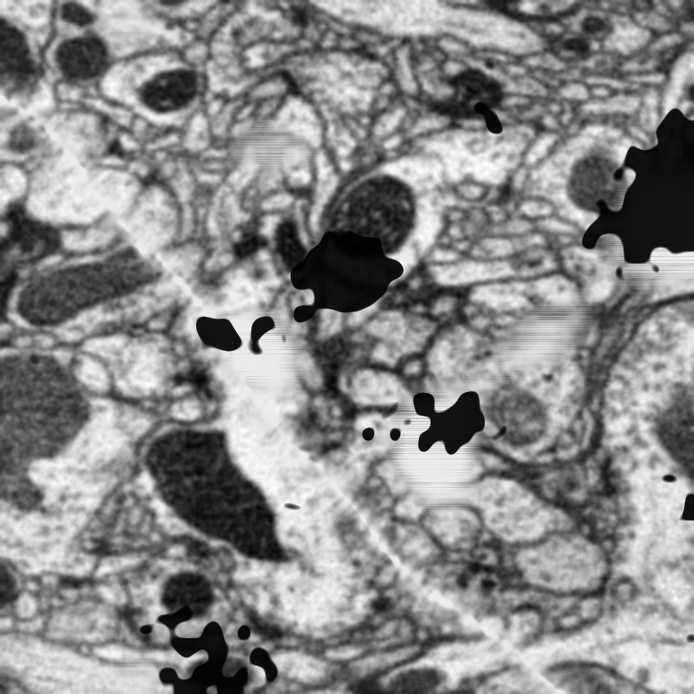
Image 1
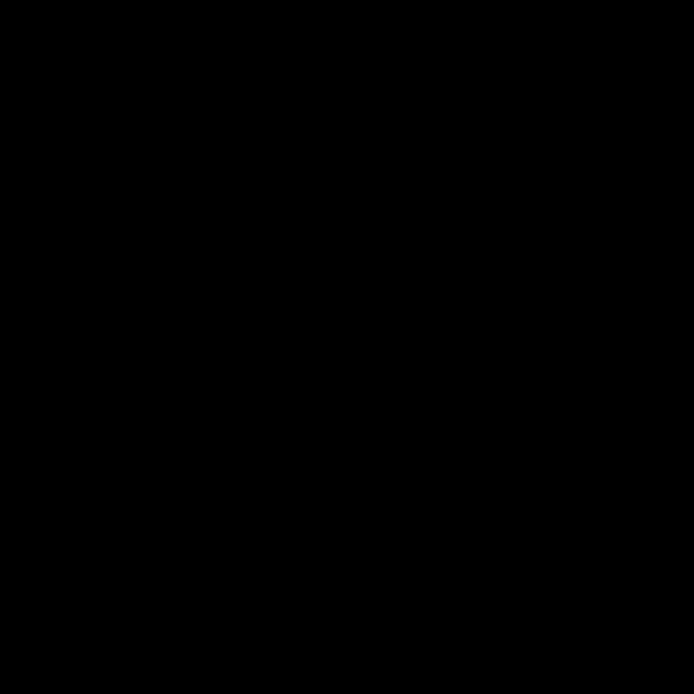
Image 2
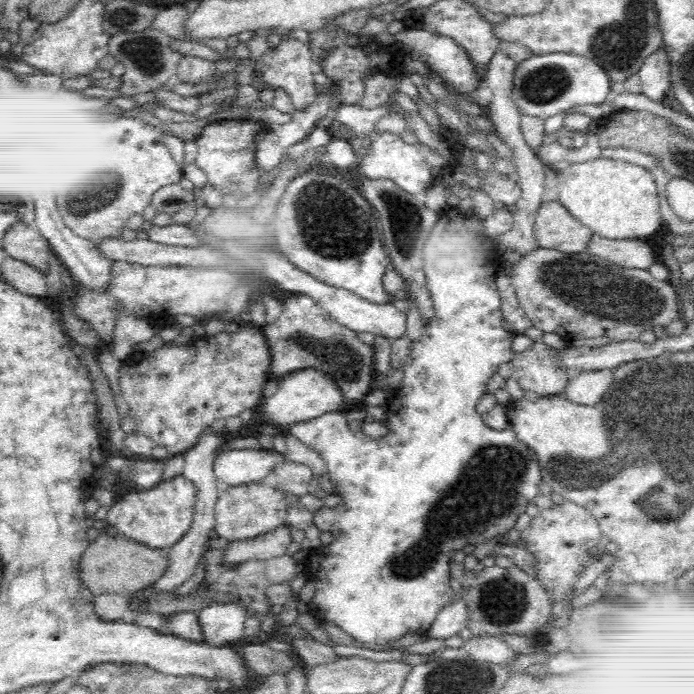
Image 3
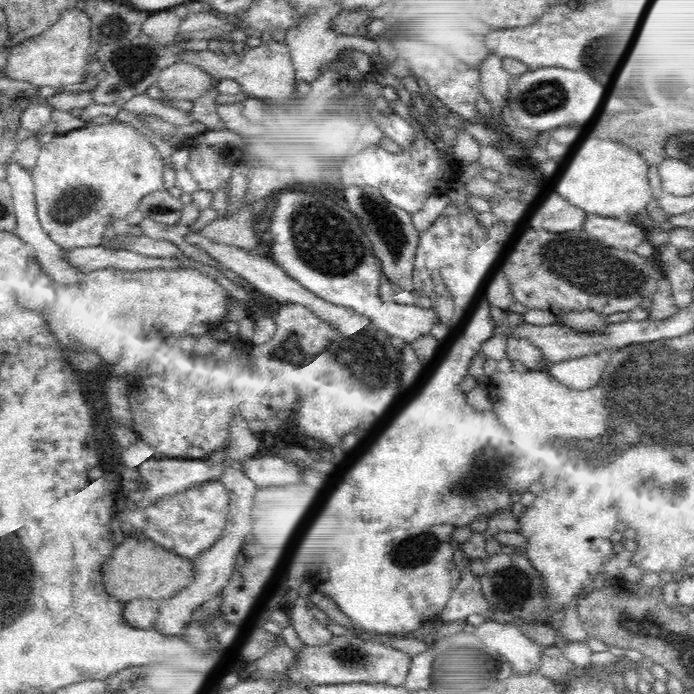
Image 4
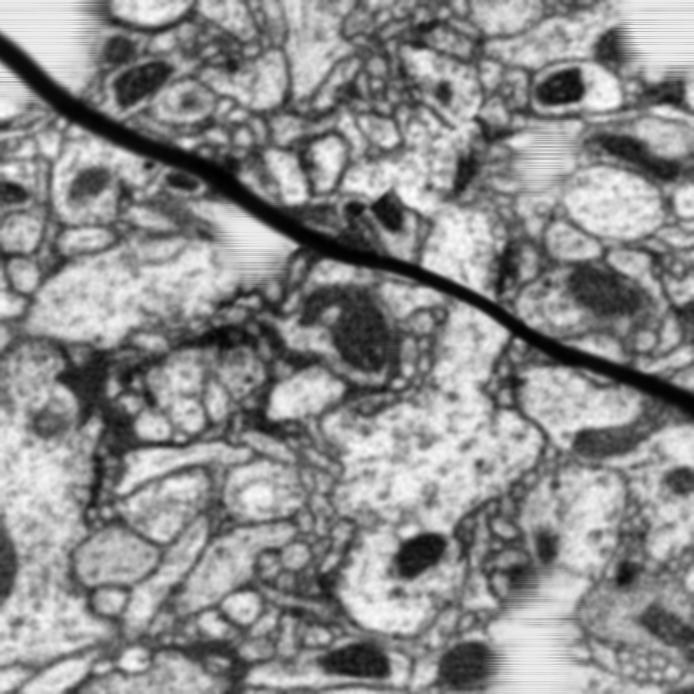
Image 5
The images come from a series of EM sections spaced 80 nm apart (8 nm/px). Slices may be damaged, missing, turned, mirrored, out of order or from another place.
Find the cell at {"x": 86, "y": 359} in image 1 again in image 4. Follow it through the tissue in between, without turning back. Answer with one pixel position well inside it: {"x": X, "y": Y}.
{"x": 585, "y": 372}

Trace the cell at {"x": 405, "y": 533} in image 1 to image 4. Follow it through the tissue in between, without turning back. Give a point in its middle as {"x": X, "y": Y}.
{"x": 253, "y": 586}

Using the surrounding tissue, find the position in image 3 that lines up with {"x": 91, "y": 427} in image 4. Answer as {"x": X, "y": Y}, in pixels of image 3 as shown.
{"x": 91, "y": 412}

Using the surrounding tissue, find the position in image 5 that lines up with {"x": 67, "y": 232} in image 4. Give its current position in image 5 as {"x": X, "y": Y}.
{"x": 84, "y": 211}

